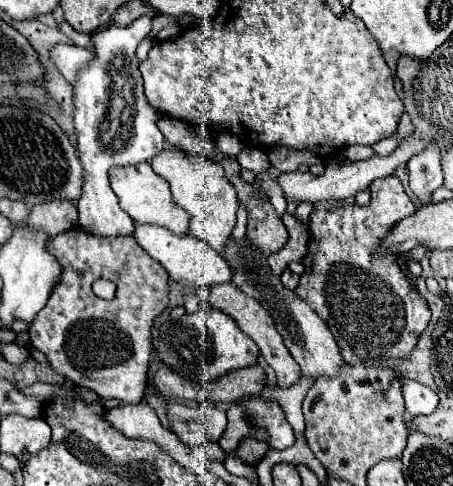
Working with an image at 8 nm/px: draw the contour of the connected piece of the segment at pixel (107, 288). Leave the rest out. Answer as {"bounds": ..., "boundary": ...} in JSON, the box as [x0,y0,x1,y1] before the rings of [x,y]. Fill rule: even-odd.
{"bounds":[94,279,114,299],"boundary":[[[100,279],[100,281],[94,283],[94,293],[96,293],[98,297],[110,297],[110,299],[112,299],[112,297],[114,297],[114,283]]]}

